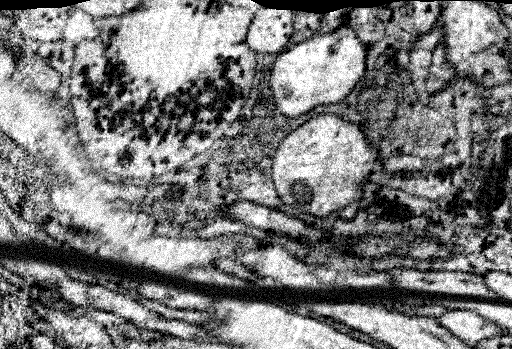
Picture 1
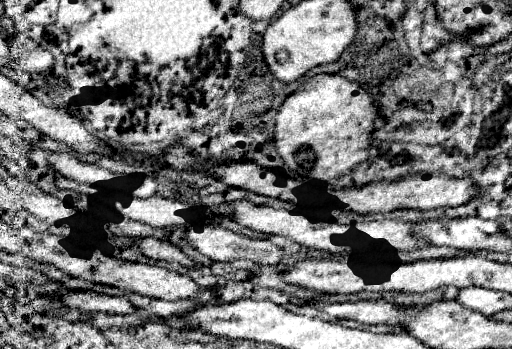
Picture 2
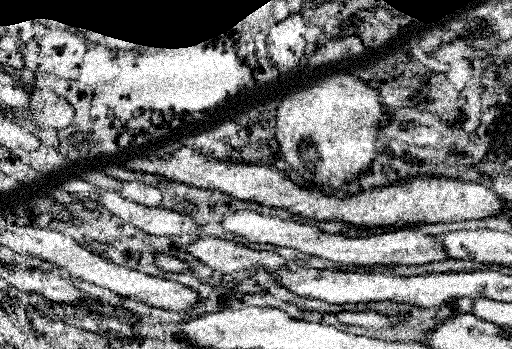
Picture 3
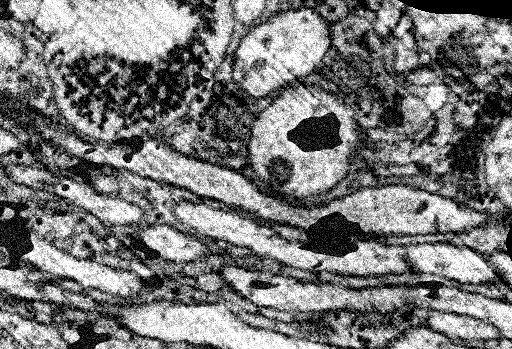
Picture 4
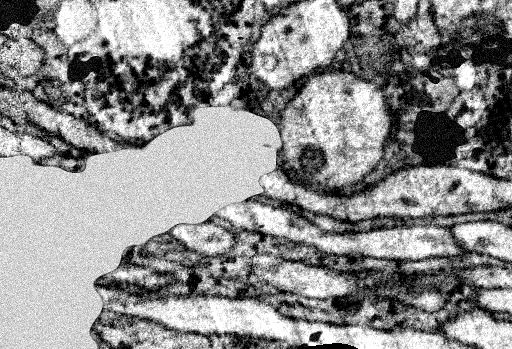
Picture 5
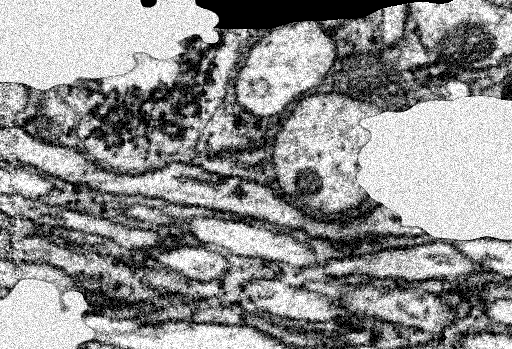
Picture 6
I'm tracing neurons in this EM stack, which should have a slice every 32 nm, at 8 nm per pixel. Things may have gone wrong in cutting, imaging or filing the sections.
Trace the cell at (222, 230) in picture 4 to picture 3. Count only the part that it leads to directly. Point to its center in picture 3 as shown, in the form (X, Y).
(405, 247)

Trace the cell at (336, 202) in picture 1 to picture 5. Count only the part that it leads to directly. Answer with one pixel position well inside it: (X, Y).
(333, 133)

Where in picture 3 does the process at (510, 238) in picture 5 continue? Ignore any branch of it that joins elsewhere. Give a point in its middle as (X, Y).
(495, 248)

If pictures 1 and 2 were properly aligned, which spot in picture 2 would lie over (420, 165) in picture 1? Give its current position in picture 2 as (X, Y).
(420, 116)

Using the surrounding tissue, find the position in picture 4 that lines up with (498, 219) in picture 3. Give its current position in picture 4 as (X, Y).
(455, 232)

